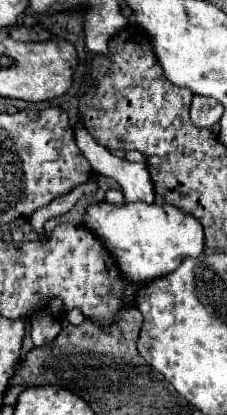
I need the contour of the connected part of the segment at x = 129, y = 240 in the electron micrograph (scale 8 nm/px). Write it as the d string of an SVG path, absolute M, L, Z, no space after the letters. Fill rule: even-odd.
M100 202L88 208L84 226L88 226L102 240L102 244L118 262L120 270L138 284L170 274L182 264L186 256L200 258L204 254L202 224L194 216L178 210L176 206L144 202L110 206L106 202Z

